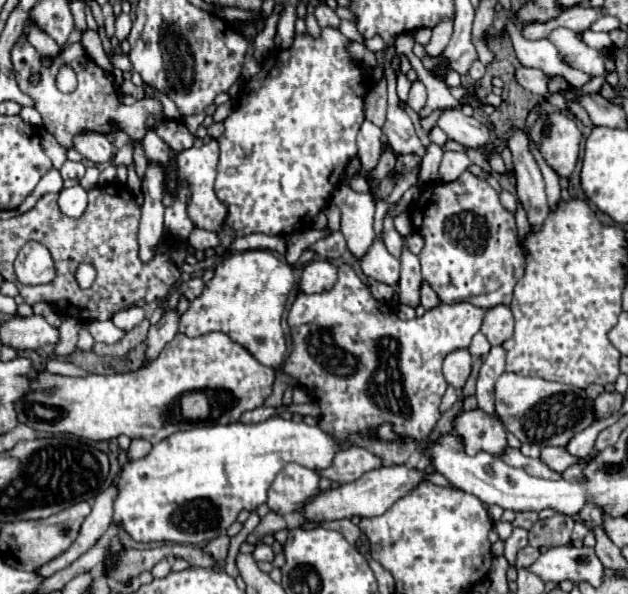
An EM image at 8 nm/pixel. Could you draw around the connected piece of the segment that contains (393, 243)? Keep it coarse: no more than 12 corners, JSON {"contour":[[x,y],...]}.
{"contour":[[392,217],[384,219],[384,243],[396,259],[404,247]]}

